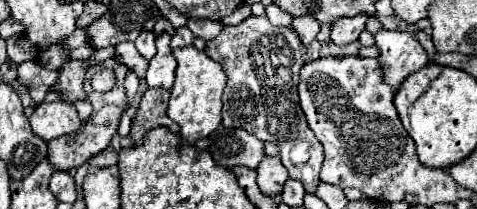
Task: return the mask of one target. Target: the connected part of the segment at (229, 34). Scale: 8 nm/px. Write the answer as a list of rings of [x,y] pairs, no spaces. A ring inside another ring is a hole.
[[[249,16],[237,26],[225,26],[221,34],[207,42],[207,54],[219,62],[227,74],[223,92],[223,124],[243,128],[259,140],[277,144],[289,176],[299,180],[307,192],[319,184],[323,146],[311,132],[299,106],[299,72],[307,62],[307,52],[291,28],[273,26],[267,16]]]

